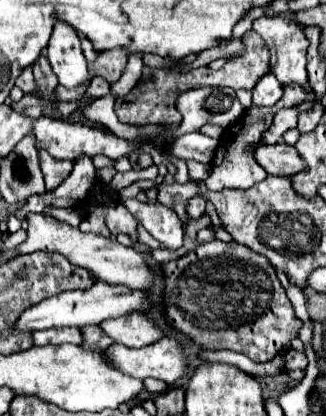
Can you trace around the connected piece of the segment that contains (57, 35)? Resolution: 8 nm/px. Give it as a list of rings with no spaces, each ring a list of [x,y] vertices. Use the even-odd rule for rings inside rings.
[[[55,20],[53,36],[49,40],[47,50],[49,50],[51,68],[57,74],[61,86],[65,88],[89,86],[89,70],[81,50],[79,34],[63,20]]]

